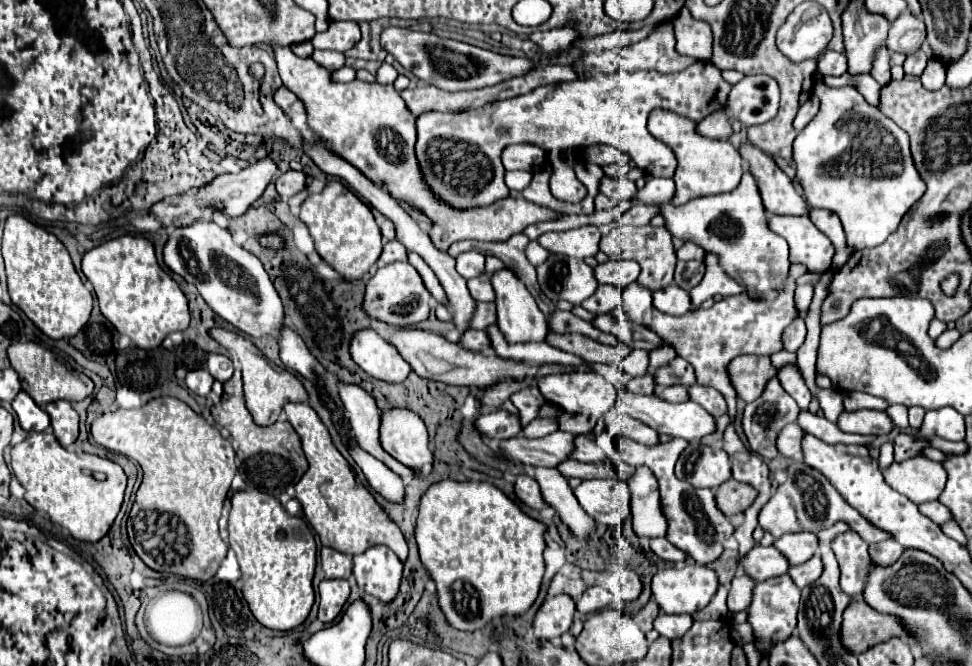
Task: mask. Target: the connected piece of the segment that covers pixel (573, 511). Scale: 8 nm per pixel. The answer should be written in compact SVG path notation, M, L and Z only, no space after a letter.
M534 467L534 479L538 481L546 503L560 513L562 521L576 537L586 537L594 531L596 523L584 513L584 509L580 509L580 503L576 501L566 477L560 475L558 469Z

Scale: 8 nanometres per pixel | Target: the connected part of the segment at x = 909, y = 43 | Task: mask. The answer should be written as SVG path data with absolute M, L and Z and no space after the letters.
M912 13L900 15L892 25L886 39L886 47L898 53L914 53L924 45L926 39L926 25L922 19L914 17Z

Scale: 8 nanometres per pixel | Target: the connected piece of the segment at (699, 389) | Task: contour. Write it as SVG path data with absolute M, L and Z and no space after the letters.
M692 385L690 387L690 399L700 403L716 419L728 411L722 393L716 391L716 389L708 389L704 385Z

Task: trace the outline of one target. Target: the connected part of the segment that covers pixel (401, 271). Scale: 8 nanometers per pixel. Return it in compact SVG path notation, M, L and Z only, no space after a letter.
M390 263L374 273L366 285L364 309L370 317L380 319L392 327L404 329L412 323L428 319L430 313L430 291L424 287L422 277L410 263Z

